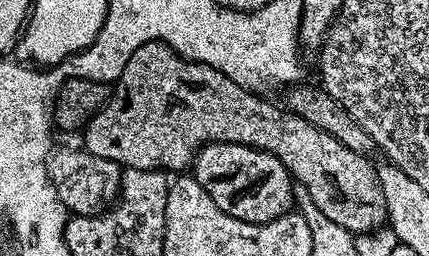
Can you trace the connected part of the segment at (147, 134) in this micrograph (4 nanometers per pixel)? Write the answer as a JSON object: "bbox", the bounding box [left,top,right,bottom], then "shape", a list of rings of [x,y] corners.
{"bbox":[81,42,388,236],"shape":[[[149,42],[132,52],[124,72],[113,83],[109,100],[95,112],[90,123],[81,131],[81,145],[92,156],[112,160],[126,170],[163,172],[185,171],[182,169],[185,166],[187,169],[199,150],[210,142],[255,146],[279,158],[297,185],[303,186],[312,196],[313,204],[341,228],[350,230],[355,236],[383,229],[388,222],[384,192],[377,169],[373,165],[370,167],[371,159],[345,147],[336,136],[314,127],[308,120],[290,113],[281,105],[273,106],[266,98],[269,97],[253,90],[245,90],[208,64],[181,58],[165,42]]]}

